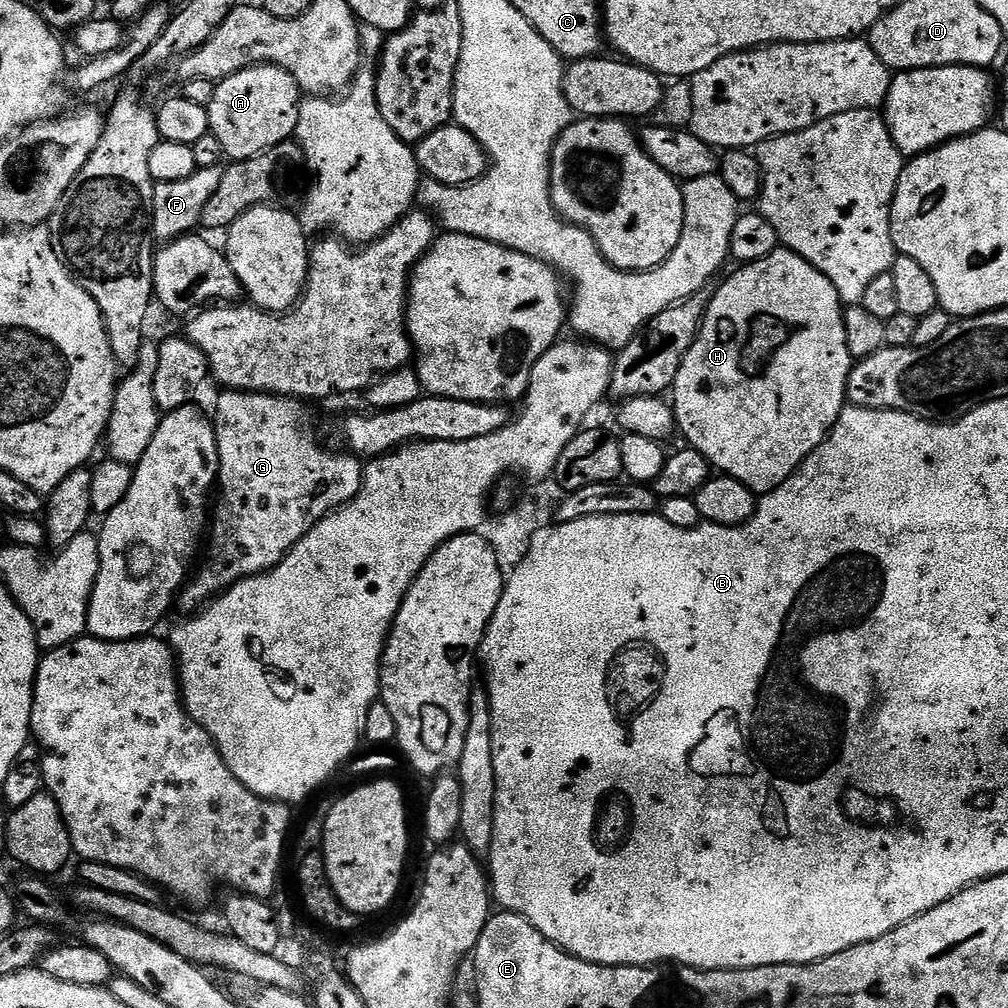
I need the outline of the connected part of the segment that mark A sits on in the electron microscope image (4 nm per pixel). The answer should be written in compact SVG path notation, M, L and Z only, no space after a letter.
M258 64L216 84L214 98L206 106L208 126L222 142L229 161L245 160L295 137L301 99L300 88L286 70L274 64Z

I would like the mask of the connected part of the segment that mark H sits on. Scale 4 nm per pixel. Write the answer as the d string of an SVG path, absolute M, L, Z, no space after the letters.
M781 246L753 264L737 267L737 272L717 290L707 301L704 320L700 324L700 333L690 346L686 358L676 375L676 382L670 392L670 400L674 405L676 426L679 435L684 435L691 447L697 448L707 458L709 465L717 473L732 476L757 494L773 492L784 480L791 478L792 473L803 464L804 459L814 451L832 431L838 422L848 399L848 375L852 373L853 359L846 346L846 330L844 329L844 310L838 290L810 262L806 262L798 254L789 252Z

